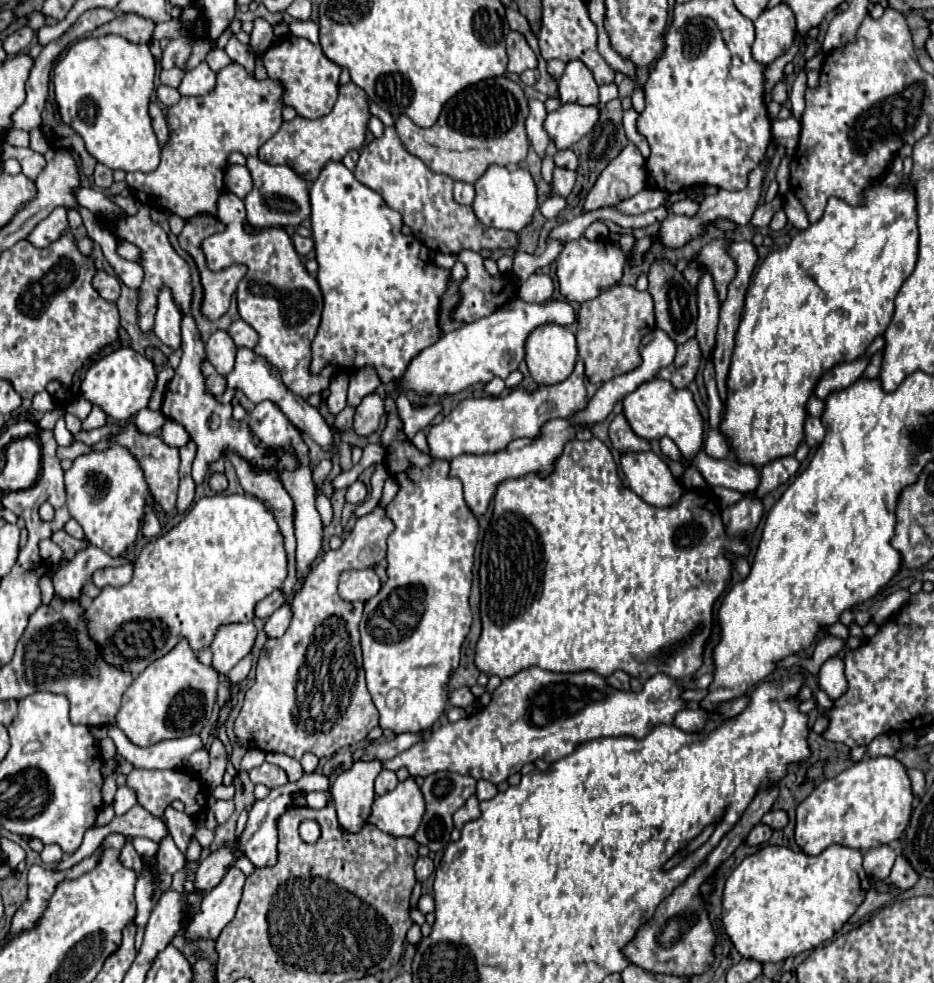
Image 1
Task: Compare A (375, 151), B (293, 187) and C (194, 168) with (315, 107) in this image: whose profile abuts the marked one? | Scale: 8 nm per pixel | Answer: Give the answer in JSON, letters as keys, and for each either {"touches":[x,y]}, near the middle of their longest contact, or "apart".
{"A":"apart","B":"apart","C":{"touches":[283,87]}}

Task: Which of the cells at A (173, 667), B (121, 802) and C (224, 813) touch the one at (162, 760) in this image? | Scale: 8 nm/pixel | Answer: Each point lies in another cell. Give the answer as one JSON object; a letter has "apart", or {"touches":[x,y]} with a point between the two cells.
{"A":{"touches":[152,743]},"B":"apart","C":"apart"}

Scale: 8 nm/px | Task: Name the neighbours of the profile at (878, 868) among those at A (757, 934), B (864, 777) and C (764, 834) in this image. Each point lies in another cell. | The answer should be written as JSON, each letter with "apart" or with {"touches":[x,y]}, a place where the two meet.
{"A":{"touches":[863,866]},"B":{"touches":[876,847]},"C":"apart"}

